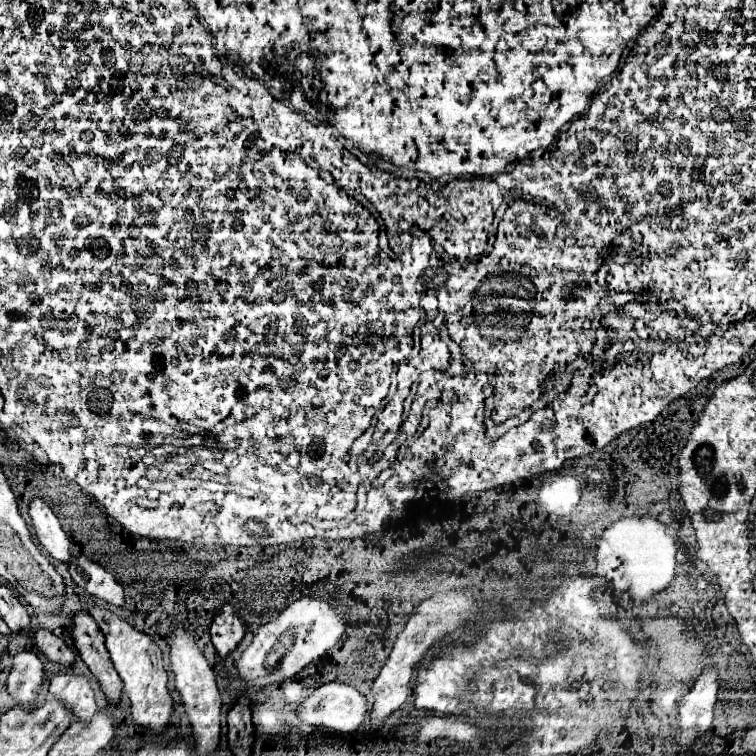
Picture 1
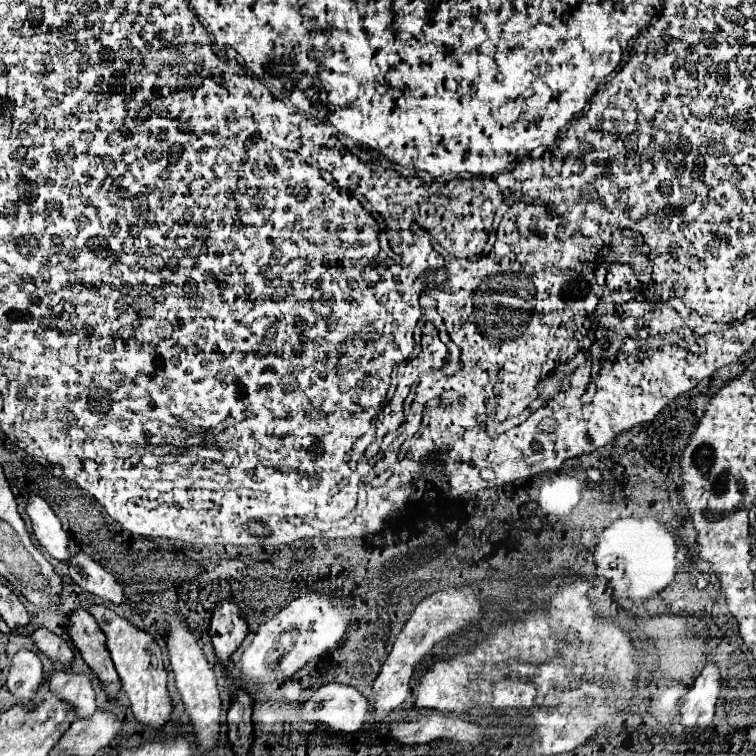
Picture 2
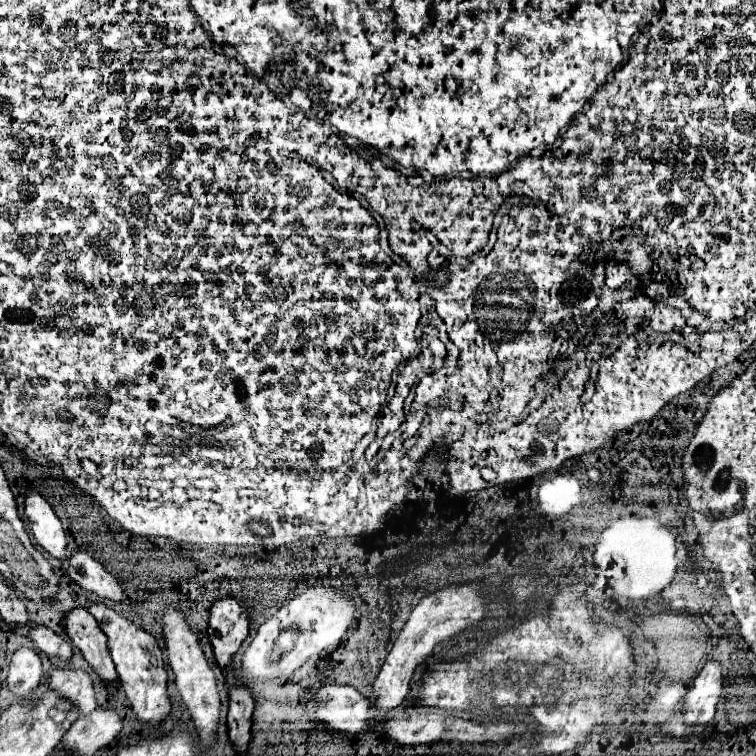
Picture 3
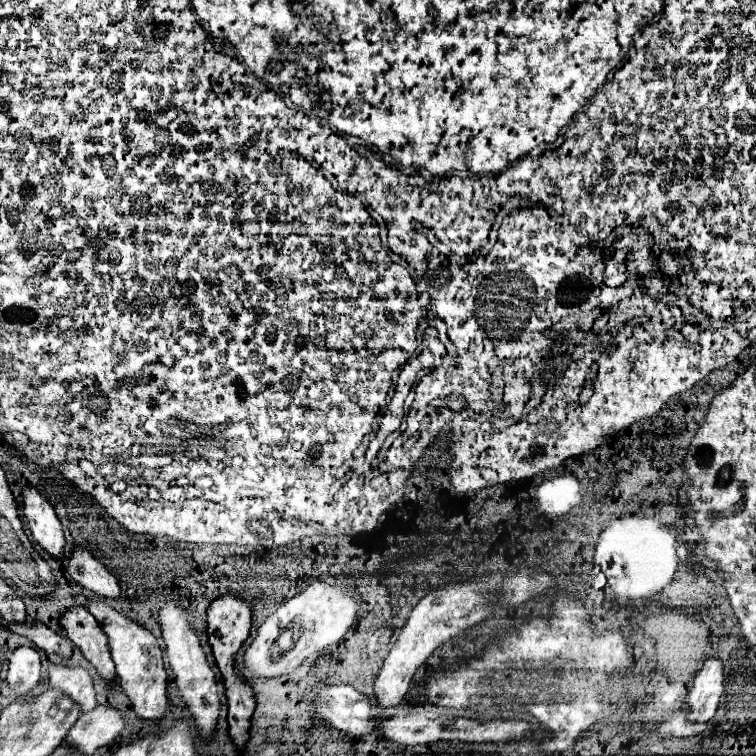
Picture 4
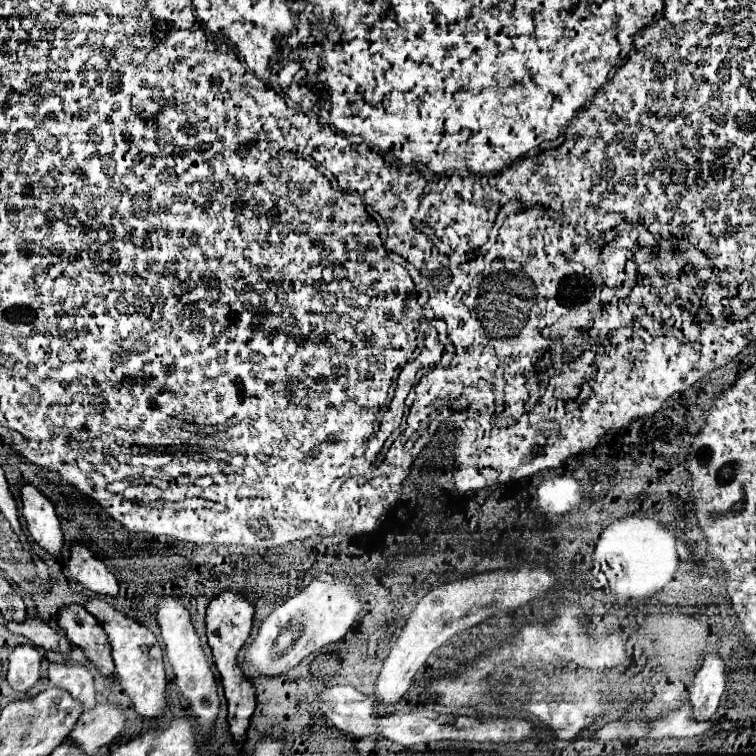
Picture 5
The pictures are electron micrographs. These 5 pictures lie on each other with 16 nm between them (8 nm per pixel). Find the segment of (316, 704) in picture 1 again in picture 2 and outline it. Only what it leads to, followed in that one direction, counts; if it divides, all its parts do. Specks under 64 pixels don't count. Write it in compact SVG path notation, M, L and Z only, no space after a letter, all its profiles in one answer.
M324 684L302 706L302 720L324 724L336 732L356 734L366 726L368 702L352 686Z

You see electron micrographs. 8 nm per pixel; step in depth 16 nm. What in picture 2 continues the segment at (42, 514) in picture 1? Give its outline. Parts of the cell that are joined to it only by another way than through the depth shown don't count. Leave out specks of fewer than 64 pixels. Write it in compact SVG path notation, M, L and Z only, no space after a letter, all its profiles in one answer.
M32 496L28 502L28 516L32 520L32 530L36 534L38 544L56 560L70 560L68 554L68 536L62 530L60 520L52 512L52 508L40 498Z

